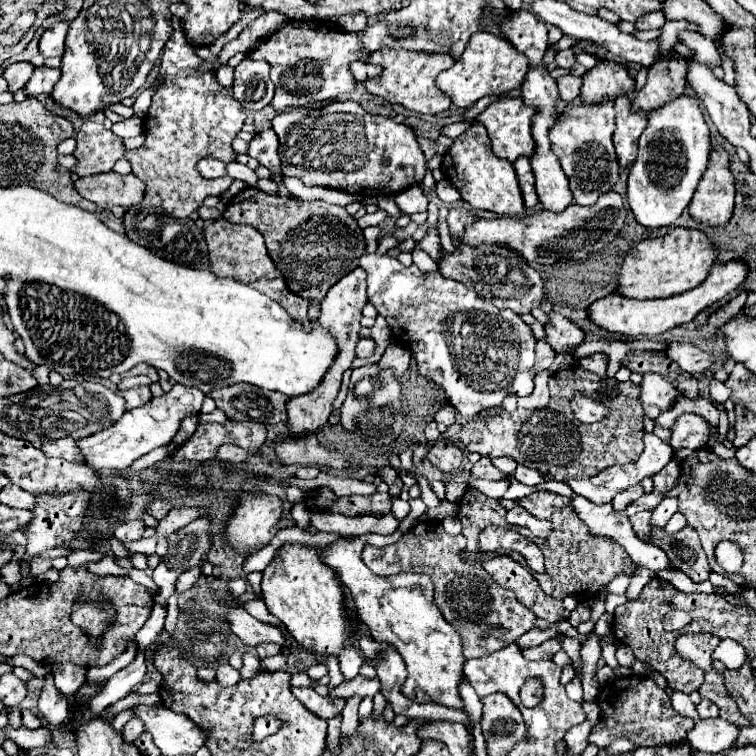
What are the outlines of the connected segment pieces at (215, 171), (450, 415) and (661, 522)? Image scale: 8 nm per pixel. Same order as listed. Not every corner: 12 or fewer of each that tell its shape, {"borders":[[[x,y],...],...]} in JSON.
{"borders":[[[203,158],[197,170],[203,178],[225,176],[225,164],[215,158]],[[443,404],[435,414],[439,432],[455,422],[455,408]],[[677,498],[663,500],[651,518],[651,526],[665,526],[677,512]]]}

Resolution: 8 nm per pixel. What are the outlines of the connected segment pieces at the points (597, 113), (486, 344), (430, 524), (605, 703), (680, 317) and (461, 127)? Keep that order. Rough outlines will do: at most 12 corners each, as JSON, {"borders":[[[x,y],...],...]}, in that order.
{"borders":[[[613,100],[567,104],[549,128],[573,202],[619,180]],[[365,254],[367,294],[463,418],[533,392],[535,334]],[[423,520],[365,546],[379,576],[425,572],[447,622],[471,620],[465,658],[509,646],[537,616],[483,568],[463,536]],[[647,676],[617,678],[597,700],[589,742],[685,740],[693,720]],[[739,260],[713,264],[691,292],[593,302],[599,328],[655,338],[691,322],[747,280]],[[521,98],[493,102],[473,122],[447,124],[457,138],[483,124],[499,158],[535,152],[531,120],[537,108]]]}

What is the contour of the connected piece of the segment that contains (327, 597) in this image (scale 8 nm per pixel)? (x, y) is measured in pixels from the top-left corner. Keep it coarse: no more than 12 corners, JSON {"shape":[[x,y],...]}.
{"shape":[[283,544],[263,570],[269,612],[303,648],[363,660],[369,626],[315,550]]}

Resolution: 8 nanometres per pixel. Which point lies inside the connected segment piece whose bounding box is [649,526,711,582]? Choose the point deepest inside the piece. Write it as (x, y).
(684, 550)

